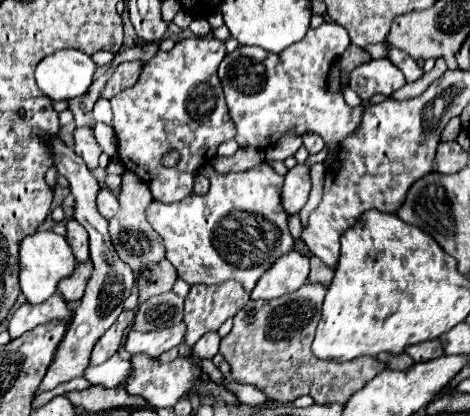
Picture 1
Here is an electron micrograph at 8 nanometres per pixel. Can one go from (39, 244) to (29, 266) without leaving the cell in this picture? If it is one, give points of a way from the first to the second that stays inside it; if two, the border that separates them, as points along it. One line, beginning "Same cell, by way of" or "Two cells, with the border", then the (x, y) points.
Same cell, by way of (30, 255)

